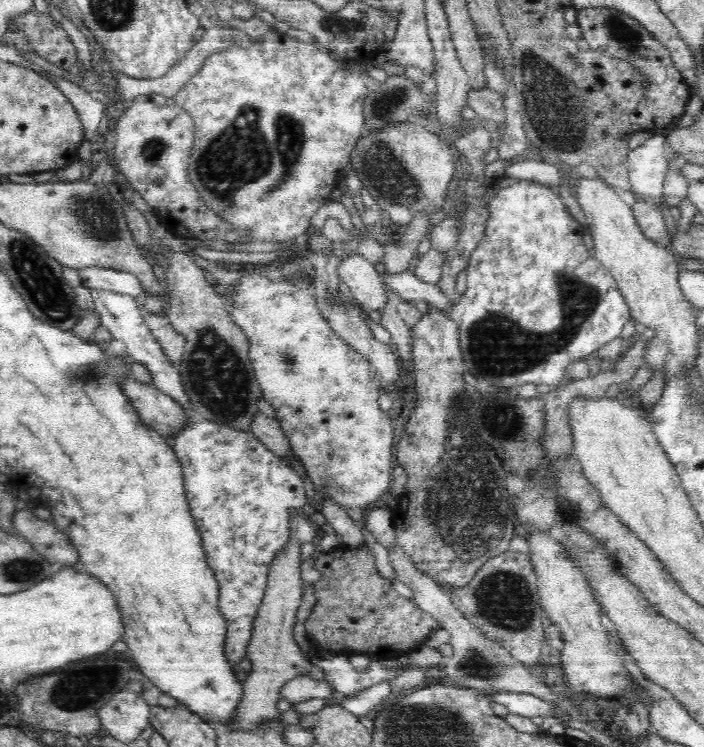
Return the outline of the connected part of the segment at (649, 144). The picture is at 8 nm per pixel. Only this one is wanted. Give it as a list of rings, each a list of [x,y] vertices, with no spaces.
[[[653,135],[642,145],[628,152],[627,177],[635,197],[660,199],[668,172],[668,150],[665,136]]]

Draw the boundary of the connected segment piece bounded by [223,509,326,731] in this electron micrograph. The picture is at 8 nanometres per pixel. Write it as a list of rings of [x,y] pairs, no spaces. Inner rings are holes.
[[[292,509],[288,518],[289,536],[280,551],[273,556],[268,566],[268,586],[264,600],[259,606],[251,632],[250,646],[247,657],[252,663],[252,672],[244,682],[244,698],[239,706],[239,718],[225,726],[225,731],[241,730],[255,727],[258,723],[275,719],[278,716],[276,704],[279,701],[280,690],[297,677],[307,677],[321,681],[326,677],[322,668],[312,666],[309,653],[302,652],[292,635],[296,612],[302,600],[304,582],[300,577],[300,546],[311,542],[315,536],[316,526],[308,517]]]

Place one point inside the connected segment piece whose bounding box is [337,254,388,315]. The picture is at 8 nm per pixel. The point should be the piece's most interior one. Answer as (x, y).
(366, 284)

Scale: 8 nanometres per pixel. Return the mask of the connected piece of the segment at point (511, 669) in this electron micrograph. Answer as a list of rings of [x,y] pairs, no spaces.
[[[397,542],[392,548],[388,548],[388,552],[396,578],[412,589],[413,598],[418,606],[440,621],[442,628],[450,633],[452,656],[446,658],[446,663],[442,666],[442,673],[450,678],[450,682],[454,682],[458,687],[478,690],[486,697],[503,691],[528,692],[552,704],[556,703],[558,700],[556,692],[545,685],[543,679],[534,678],[529,672],[530,668],[515,659],[500,643],[490,640],[477,626],[464,618],[454,606],[448,590],[438,586],[427,574],[420,572]]]

